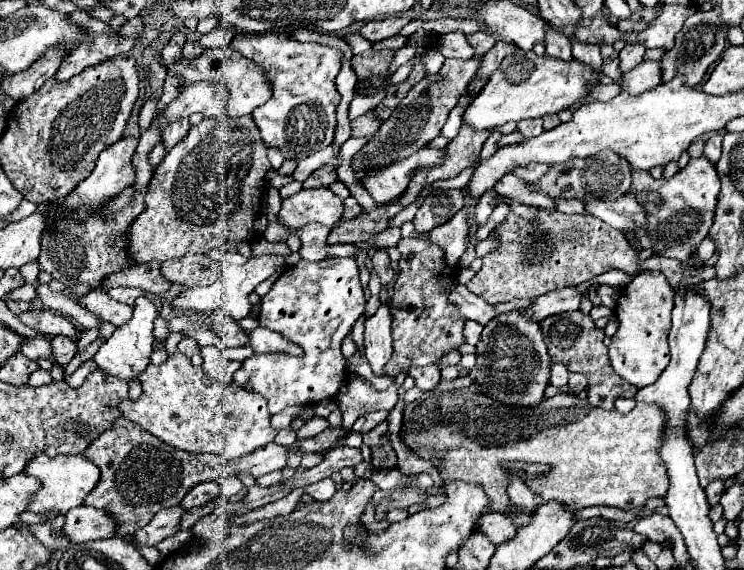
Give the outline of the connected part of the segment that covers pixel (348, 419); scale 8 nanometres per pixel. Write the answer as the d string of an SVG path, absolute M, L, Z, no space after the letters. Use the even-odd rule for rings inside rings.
M349 373L349 387L341 387L339 395L333 397L343 413L343 427L349 431L361 413L369 413L375 409L391 411L397 405L397 391L403 385L405 377L407 375L397 375L389 389L377 391L367 381Z

